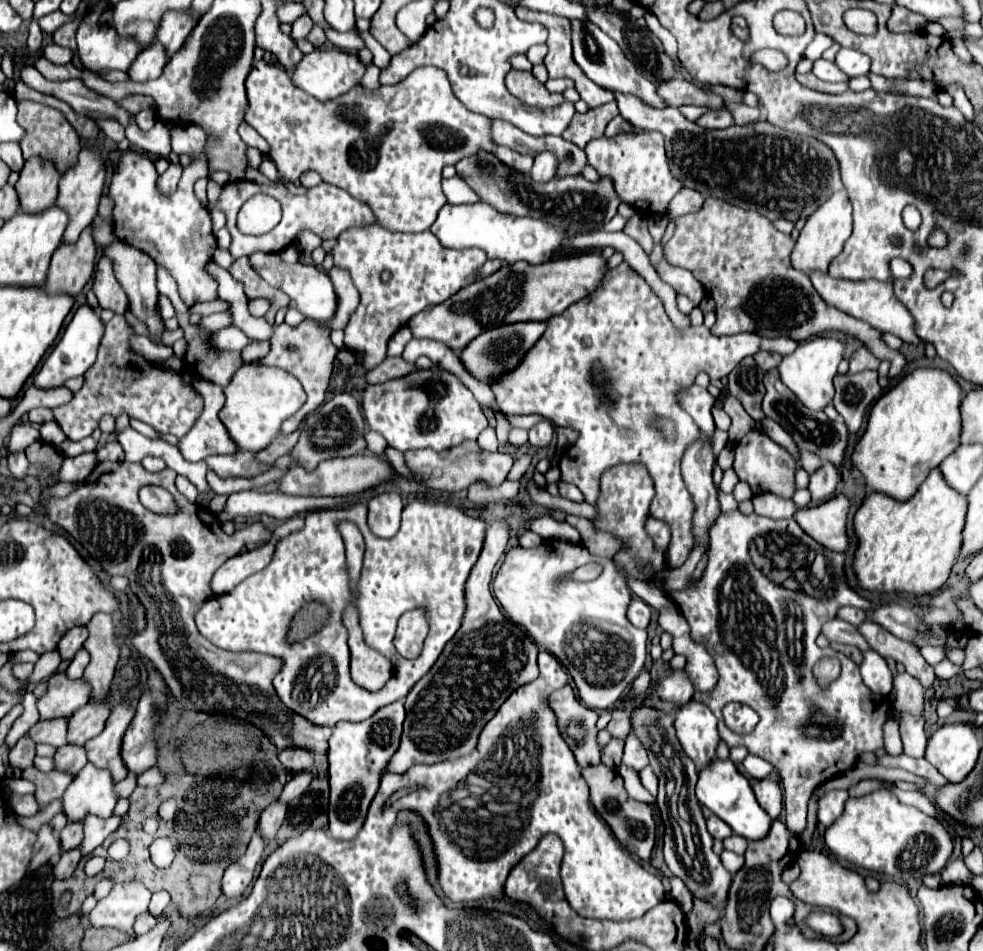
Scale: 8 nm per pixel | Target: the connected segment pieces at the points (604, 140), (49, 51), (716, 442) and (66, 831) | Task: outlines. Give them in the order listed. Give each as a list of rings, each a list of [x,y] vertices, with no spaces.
[[[630,131],[614,137],[600,137],[586,145],[588,163],[600,173],[600,177],[612,179],[618,197],[644,215],[664,215],[670,199],[682,189],[682,183],[672,177],[668,159],[664,153],[664,139],[652,131]]]
[[[56,43],[52,45],[46,45],[42,51],[40,51],[42,57],[46,57],[48,61],[52,63],[70,63],[72,61],[72,51],[70,49],[64,49],[64,47],[58,47]]]
[[[716,429],[716,431],[712,433],[712,437],[708,437],[708,439],[711,441],[713,454],[717,457],[728,443],[728,433],[726,431]]]
[[[82,821],[80,823],[68,823],[62,831],[60,831],[60,847],[62,851],[70,851],[76,849],[82,841]]]

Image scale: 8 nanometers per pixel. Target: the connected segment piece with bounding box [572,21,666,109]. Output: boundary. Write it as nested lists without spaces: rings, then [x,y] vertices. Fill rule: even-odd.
[[[572,21],[572,47],[574,47],[574,61],[600,87],[618,91],[624,95],[636,95],[638,99],[642,99],[642,103],[648,103],[650,107],[658,107],[658,109],[666,107],[666,103],[656,93],[656,85],[638,73],[638,69],[622,53],[618,43],[614,39],[610,39],[598,25]]]

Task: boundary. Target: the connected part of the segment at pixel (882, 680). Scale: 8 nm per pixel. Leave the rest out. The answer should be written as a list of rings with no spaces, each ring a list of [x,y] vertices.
[[[866,651],[864,653],[864,663],[860,665],[862,679],[870,691],[876,695],[888,695],[892,691],[892,673],[882,655],[876,651]]]

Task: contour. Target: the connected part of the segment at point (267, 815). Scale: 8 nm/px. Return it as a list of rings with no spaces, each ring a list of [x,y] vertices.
[[[280,801],[270,803],[270,807],[266,807],[266,809],[262,811],[258,829],[260,829],[260,835],[264,837],[266,843],[270,843],[270,841],[276,837],[280,825],[282,825],[282,821],[284,821],[284,817],[286,817],[286,803],[280,803]]]

